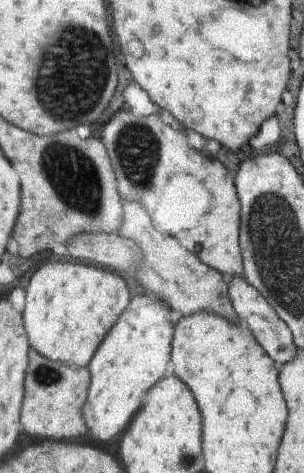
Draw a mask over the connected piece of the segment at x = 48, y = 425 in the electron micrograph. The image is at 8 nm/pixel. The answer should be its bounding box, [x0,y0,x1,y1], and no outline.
[21,349,90,441]

